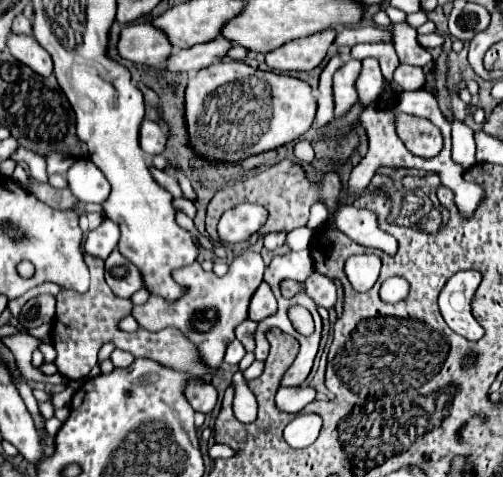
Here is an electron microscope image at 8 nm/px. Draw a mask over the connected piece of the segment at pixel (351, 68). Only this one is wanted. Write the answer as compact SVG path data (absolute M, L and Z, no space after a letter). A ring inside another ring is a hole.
M349 59L333 79L333 93L335 93L335 117L341 117L349 111L351 105L357 103L357 91L355 91L355 79L361 71L361 61Z

